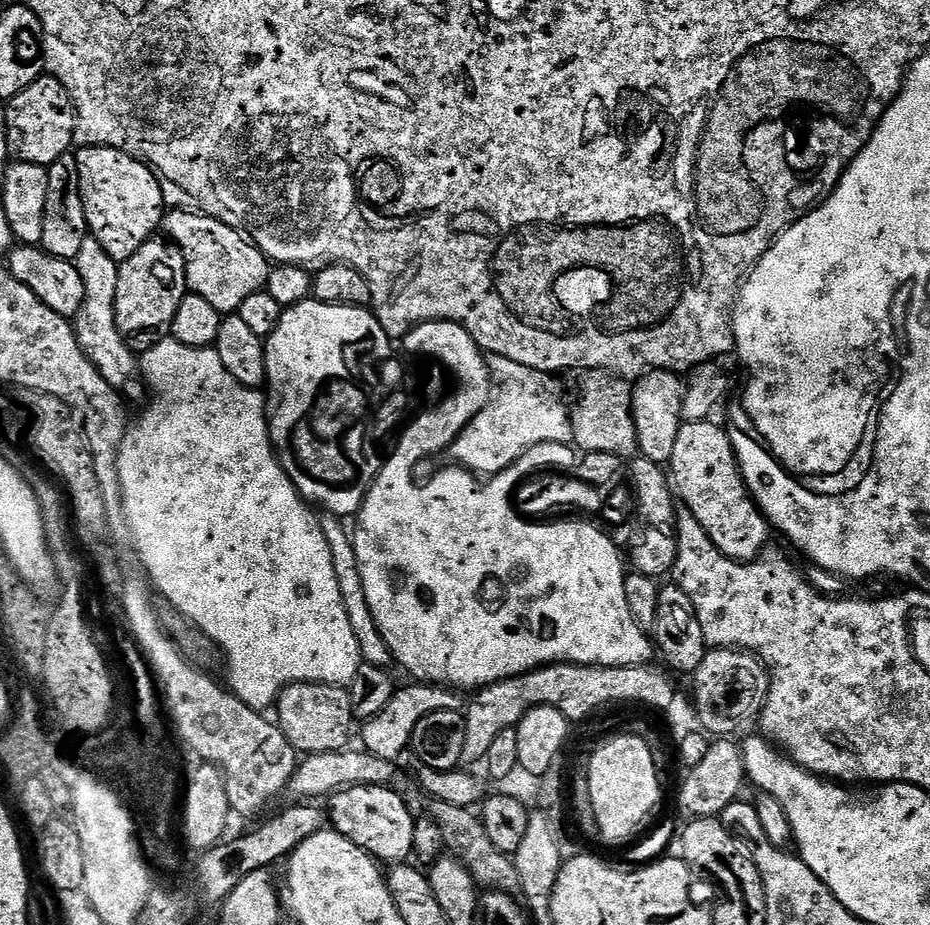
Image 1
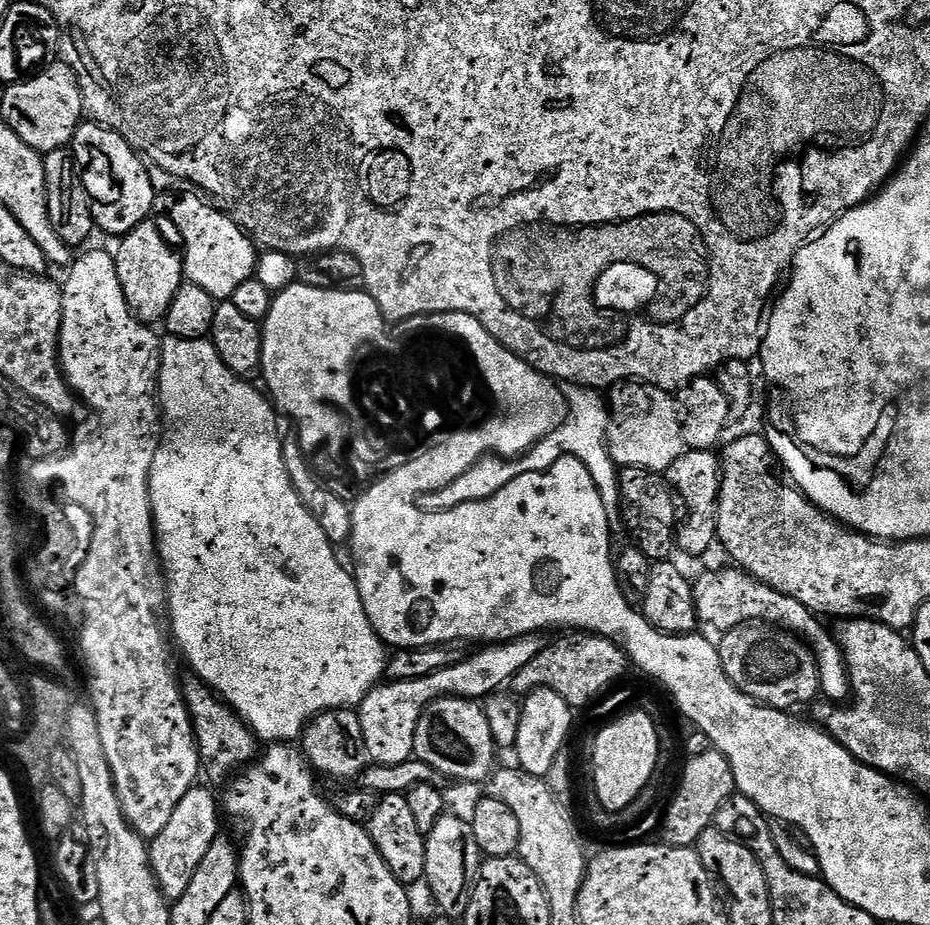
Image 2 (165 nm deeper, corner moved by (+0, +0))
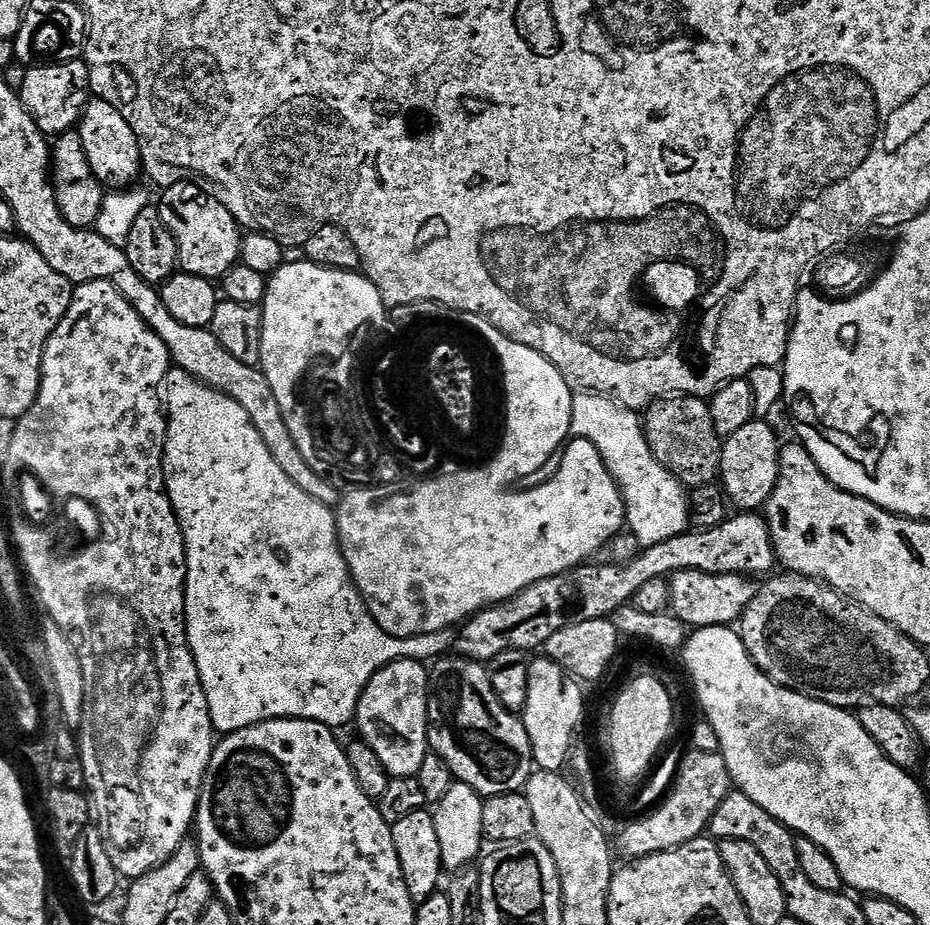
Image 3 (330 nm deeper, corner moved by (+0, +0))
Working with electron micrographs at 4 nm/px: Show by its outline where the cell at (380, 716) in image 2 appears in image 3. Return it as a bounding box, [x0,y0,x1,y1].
[355,660,430,777]

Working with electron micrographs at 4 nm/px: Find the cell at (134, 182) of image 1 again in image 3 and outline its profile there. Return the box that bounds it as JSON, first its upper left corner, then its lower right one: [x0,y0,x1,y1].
[78,99,142,190]

